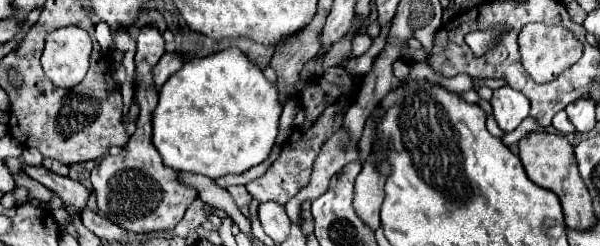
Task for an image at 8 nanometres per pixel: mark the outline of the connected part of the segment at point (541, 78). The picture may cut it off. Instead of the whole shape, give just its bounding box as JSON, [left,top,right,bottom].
[519,24,583,82]

